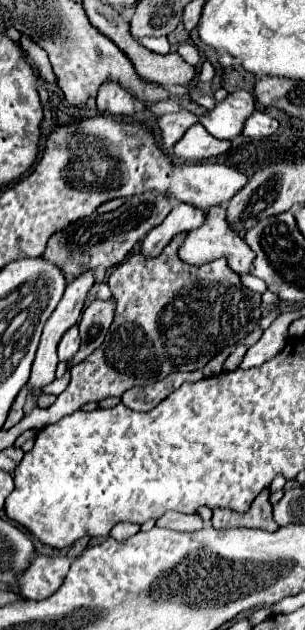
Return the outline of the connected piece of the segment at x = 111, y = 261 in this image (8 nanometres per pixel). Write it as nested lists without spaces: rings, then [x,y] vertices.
[[[156,190],[130,196],[118,210],[108,214],[92,214],[90,218],[84,218],[80,222],[70,224],[62,232],[54,234],[46,246],[46,252],[42,258],[54,262],[60,266],[70,282],[70,278],[76,278],[78,274],[86,270],[94,270],[98,280],[106,280],[110,270],[126,260],[130,250],[156,226],[162,218],[172,210],[172,204],[166,194],[160,194]]]

